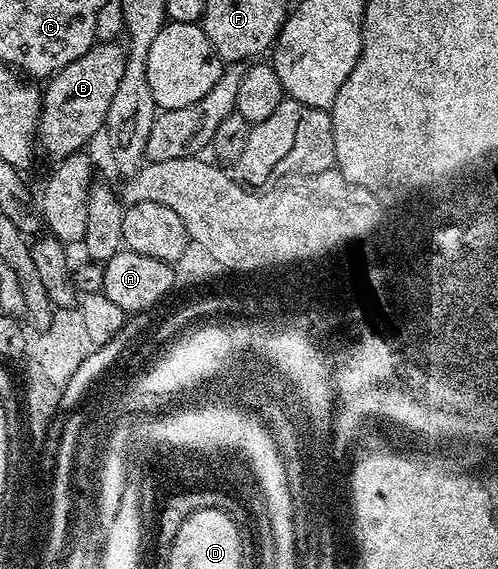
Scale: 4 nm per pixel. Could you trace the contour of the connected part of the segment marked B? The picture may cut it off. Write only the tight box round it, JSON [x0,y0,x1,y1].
[38,41,127,161]

